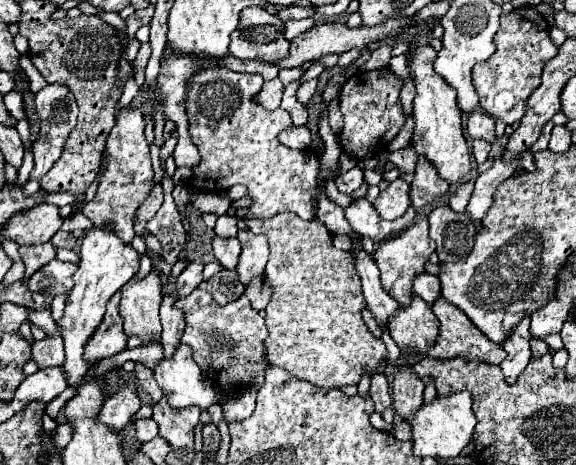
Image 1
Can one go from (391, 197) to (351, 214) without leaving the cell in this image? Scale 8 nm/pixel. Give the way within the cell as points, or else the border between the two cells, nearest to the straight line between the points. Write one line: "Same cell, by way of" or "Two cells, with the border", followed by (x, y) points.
Two cells, with the border (371, 204), (384, 220), (392, 221), (403, 216), (411, 203)

